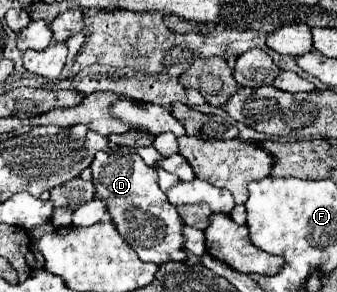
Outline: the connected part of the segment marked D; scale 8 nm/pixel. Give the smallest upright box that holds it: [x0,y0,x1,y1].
[91,149,183,263]

